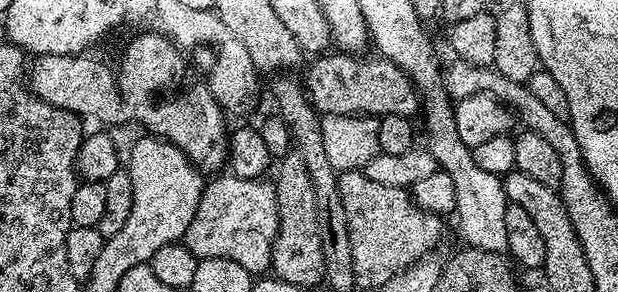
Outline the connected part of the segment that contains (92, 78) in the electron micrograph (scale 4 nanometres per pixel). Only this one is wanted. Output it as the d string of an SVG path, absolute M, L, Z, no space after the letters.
M43 54L35 57L34 67L32 62L28 70L28 86L48 104L77 114L83 120L91 118L94 122L103 122L103 127L110 128L108 126L128 118L126 102L118 90L115 71L110 71L100 59L90 57L86 54Z

